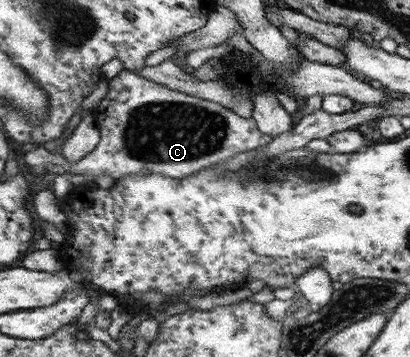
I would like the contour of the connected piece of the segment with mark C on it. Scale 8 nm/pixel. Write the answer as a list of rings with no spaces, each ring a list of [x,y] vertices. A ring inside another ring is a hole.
[[[123,69],[108,83],[109,91],[106,96],[99,106],[91,111],[95,125],[100,131],[100,142],[96,148],[77,163],[69,163],[61,152],[50,152],[42,146],[35,148],[25,154],[25,165],[31,169],[31,173],[35,173],[40,178],[47,174],[61,176],[71,173],[85,175],[92,179],[98,175],[107,175],[117,180],[117,178],[127,178],[132,175],[149,174],[183,179],[204,167],[226,162],[238,153],[258,150],[273,139],[273,135],[263,132],[253,118],[243,118],[238,112],[223,107],[220,103],[187,95],[185,91],[175,91],[174,88],[155,83],[154,80],[139,76],[133,71]]]

